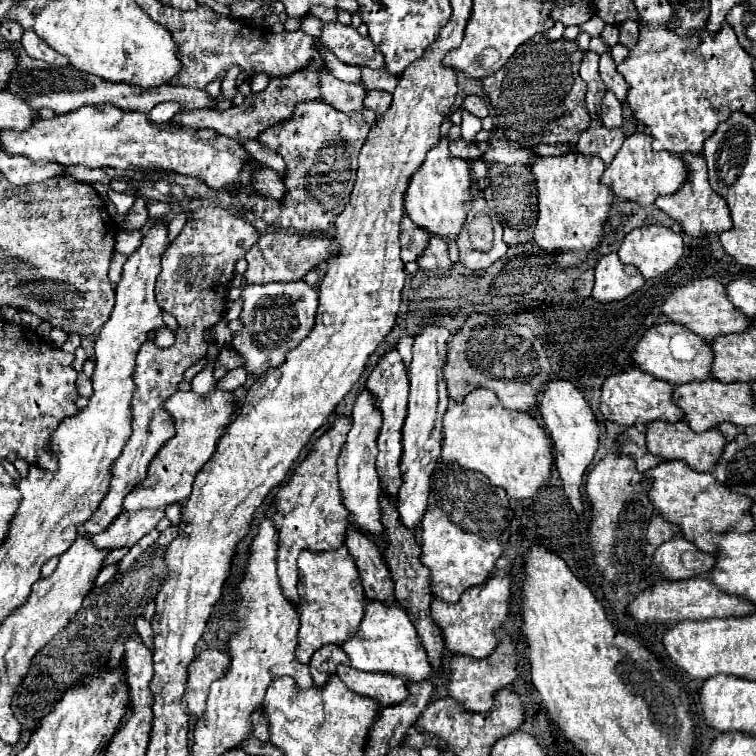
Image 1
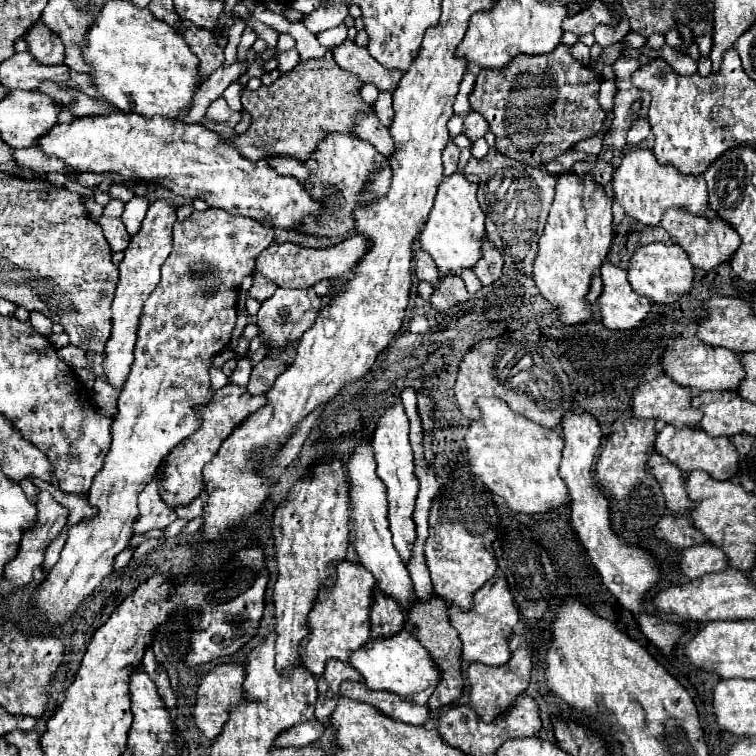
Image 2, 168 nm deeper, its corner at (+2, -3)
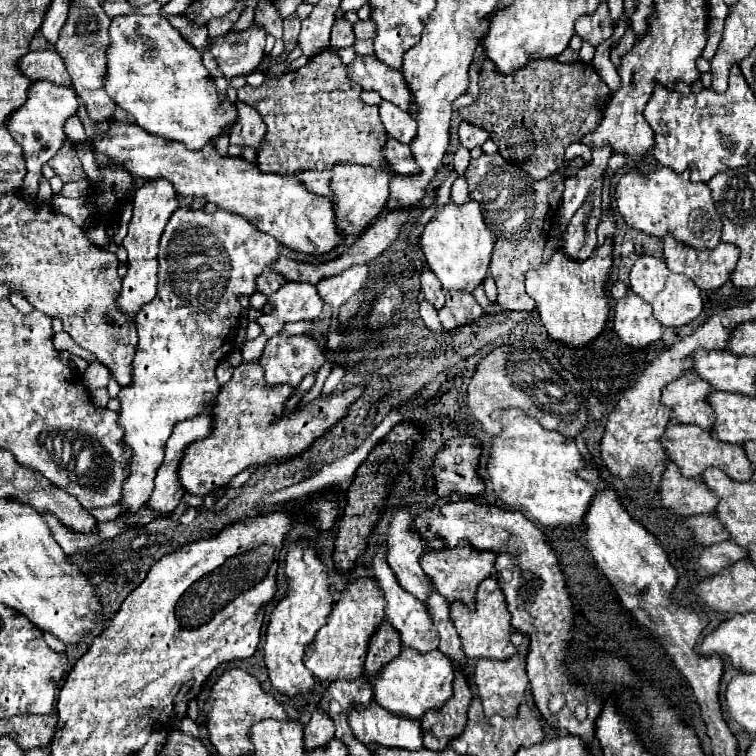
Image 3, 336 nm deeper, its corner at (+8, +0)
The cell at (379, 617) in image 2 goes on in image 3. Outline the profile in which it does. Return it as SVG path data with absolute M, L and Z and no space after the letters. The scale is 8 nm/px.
M384 620L380 624L380 628L376 630L376 634L370 640L368 646L368 656L366 656L366 676L370 678L376 670L380 670L380 666L384 666L388 660L392 660L402 648L402 640L400 640L400 632L388 622Z

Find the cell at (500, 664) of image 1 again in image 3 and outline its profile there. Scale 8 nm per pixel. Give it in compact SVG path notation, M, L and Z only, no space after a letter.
M514 632L512 634L512 644L516 646L516 654L508 660L478 660L472 680L474 680L474 688L480 694L482 700L482 708L484 708L484 716L492 718L494 714L498 716L516 716L518 706L524 702L526 696L526 688L528 688L528 676L526 676L526 654L528 654L528 636Z

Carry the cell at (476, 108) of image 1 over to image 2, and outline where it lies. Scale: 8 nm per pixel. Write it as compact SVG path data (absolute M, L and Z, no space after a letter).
M470 111L464 119L464 135L470 139L470 141L476 141L480 137L484 137L488 131L488 123L486 119L482 119L482 115L476 115L474 111Z

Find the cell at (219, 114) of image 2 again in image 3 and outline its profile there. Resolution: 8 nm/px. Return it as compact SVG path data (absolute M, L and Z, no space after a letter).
M236 102L236 110L238 110L238 116L236 116L236 122L230 126L230 142L236 146L258 148L266 128L264 120L252 106L244 102Z

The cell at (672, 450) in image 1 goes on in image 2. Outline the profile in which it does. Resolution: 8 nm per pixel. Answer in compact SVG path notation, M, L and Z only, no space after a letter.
M666 425L658 433L654 449L656 449L656 453L668 457L684 473L690 473L694 469L702 469L702 471L710 473L714 479L718 479L718 481L728 481L738 473L738 451L732 445L732 441L728 437L710 437L698 425L696 427Z

